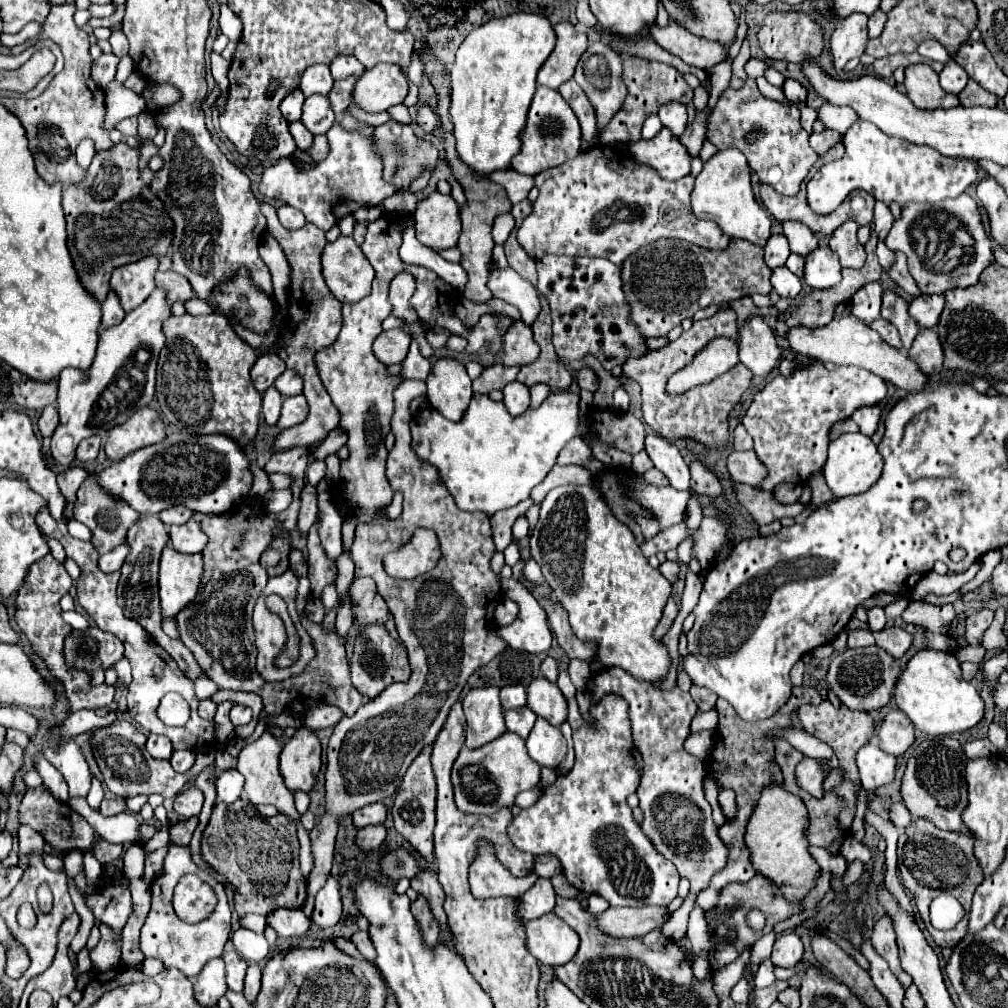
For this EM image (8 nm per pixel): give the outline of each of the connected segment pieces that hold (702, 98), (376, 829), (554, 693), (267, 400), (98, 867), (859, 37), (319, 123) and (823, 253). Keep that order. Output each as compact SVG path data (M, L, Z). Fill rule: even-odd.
M700 85L694 90L693 104L696 113L702 112L706 109L709 99L709 94L704 86Z
M369 825L369 827L359 829L355 843L357 843L363 851L373 851L373 849L379 849L379 847L383 845L385 837L387 837L385 825Z
M545 677L533 679L527 687L527 707L553 727L559 727L567 719L567 701L563 693L559 693L559 687L551 685Z
M269 387L263 393L263 419L267 425L277 425L279 421L279 411L281 411L281 393L275 387Z
M91 851L84 854L83 869L88 885L94 884L99 880L99 877L102 874L102 865L95 859Z
M851 13L841 25L837 25L831 37L831 53L837 69L843 69L849 59L865 53L869 41L867 21L869 17L865 13Z
M325 95L307 97L305 105L303 105L301 121L313 135L327 133L331 129L331 125L335 123L335 113L331 109L329 97L325 97Z
M817 247L805 257L805 283L811 289L827 289L841 281L839 257L829 247Z

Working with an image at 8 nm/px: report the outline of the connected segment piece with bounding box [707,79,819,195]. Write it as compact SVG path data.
M747 79L741 89L725 89L707 123L707 139L717 149L735 147L757 173L761 183L771 185L781 195L797 195L801 181L817 161L817 153L809 147L809 133L799 125L799 109L795 103L779 103L759 93L757 83Z

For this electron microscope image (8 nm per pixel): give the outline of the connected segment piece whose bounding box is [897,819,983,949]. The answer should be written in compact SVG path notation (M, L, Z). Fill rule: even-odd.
M913 819L897 843L897 869L901 873L903 885L913 895L921 919L939 947L953 949L967 933L967 919L961 919L949 931L933 929L933 925L929 923L929 905L937 895L949 893L957 897L957 901L963 905L965 911L971 907L973 893L977 885L983 881L983 875L979 873L979 865L975 865L971 845L973 845L971 835L957 833L957 831L943 831L935 827L929 819Z

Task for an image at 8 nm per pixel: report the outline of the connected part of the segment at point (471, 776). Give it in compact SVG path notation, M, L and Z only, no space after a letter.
M507 731L495 741L479 747L479 749L467 749L463 747L453 771L453 791L455 791L455 803L465 813L495 813L501 807L511 807L513 799L519 791L533 789L539 783L539 771L541 767L531 761L525 741Z

